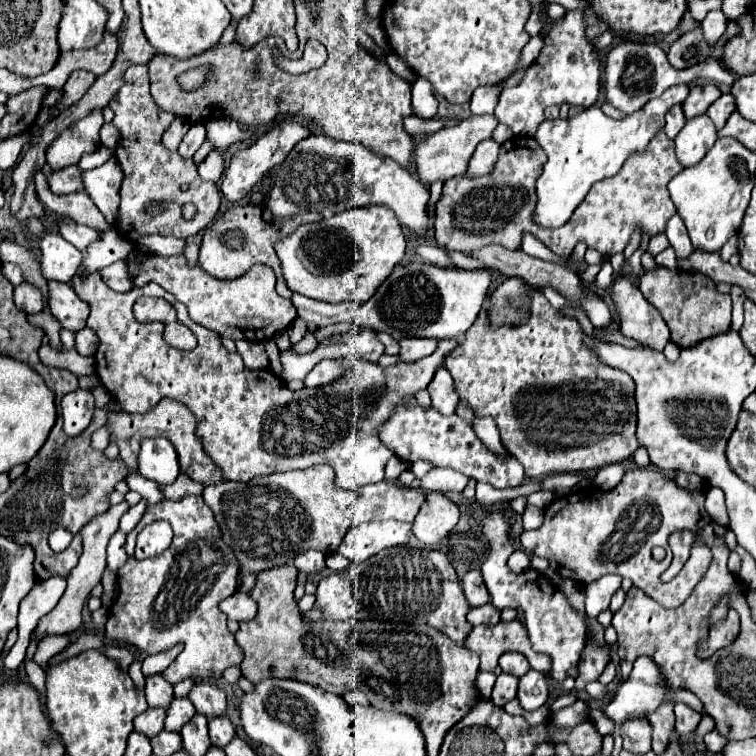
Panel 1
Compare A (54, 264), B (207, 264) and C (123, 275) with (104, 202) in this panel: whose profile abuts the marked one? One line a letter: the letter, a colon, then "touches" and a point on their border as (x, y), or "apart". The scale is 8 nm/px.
A: apart
B: apart
C: apart

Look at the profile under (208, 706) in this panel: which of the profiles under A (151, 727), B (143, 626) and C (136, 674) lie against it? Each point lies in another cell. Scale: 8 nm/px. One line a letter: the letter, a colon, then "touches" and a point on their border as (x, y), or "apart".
A: apart
B: touches (203, 680)
C: apart

